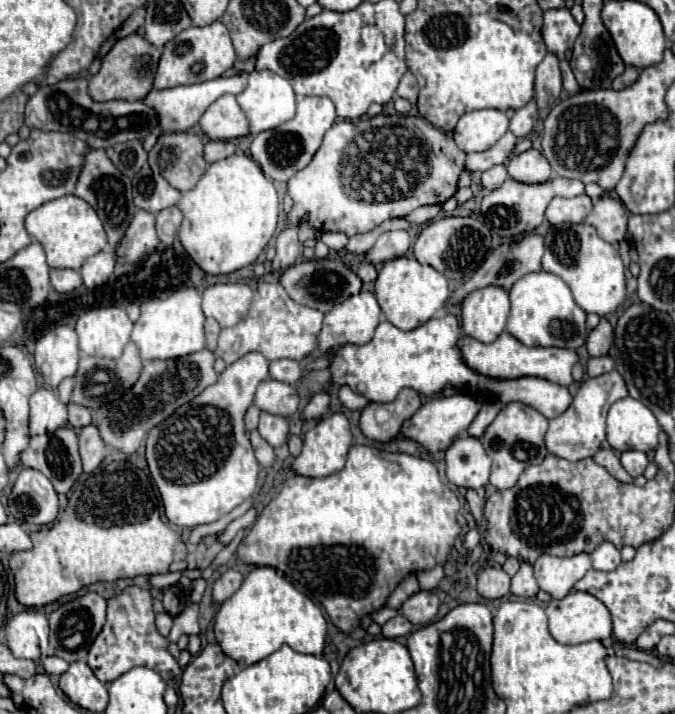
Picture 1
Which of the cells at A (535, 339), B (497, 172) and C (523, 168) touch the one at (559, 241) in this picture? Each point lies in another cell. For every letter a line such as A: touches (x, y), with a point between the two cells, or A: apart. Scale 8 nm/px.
A: touches (568, 288)
B: apart
C: apart

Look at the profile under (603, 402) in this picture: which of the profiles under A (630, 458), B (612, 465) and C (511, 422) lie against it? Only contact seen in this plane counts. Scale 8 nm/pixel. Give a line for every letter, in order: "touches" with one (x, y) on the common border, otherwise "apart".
A: apart
B: touches (597, 450)
C: touches (543, 437)

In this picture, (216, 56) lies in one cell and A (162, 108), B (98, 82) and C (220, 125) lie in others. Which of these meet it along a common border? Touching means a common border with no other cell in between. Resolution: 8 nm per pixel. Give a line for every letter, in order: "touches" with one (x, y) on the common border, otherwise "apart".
A: touches (187, 84)
B: touches (156, 67)
C: apart

